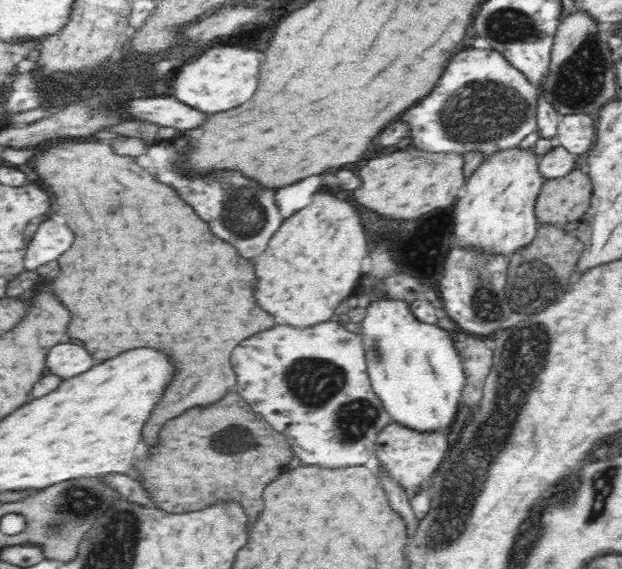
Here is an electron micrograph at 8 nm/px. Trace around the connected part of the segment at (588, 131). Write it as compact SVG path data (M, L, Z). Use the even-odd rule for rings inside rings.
M585 113L565 115L556 129L559 145L571 150L575 155L588 151L595 141L595 123L593 117Z

